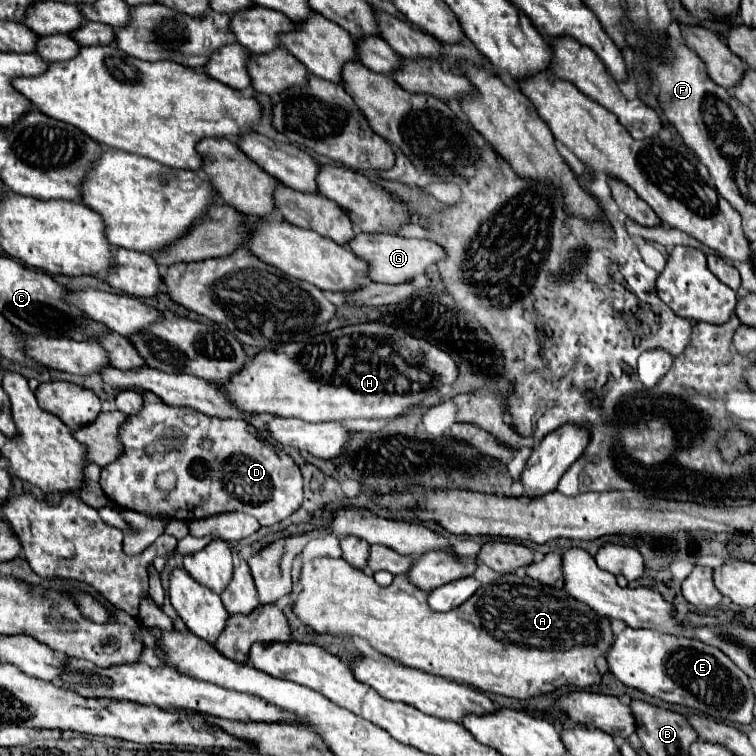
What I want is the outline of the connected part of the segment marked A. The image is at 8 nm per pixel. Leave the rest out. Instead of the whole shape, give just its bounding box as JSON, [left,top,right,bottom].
[292,556,614,700]

